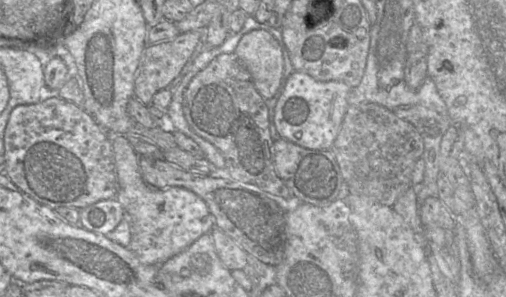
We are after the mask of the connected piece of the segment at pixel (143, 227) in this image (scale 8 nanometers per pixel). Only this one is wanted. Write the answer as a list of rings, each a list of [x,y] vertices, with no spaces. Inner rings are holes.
[[[125,136],[112,139],[112,148],[118,180],[115,197],[131,223],[131,241],[128,248],[144,263],[159,266],[181,253],[199,237],[215,228],[215,218],[206,202],[194,192],[182,187],[155,189],[148,186],[140,171],[140,156]]]

